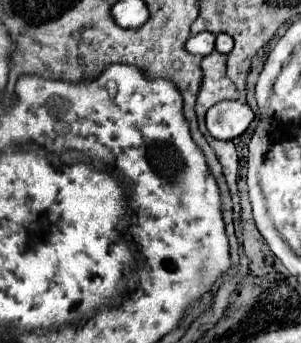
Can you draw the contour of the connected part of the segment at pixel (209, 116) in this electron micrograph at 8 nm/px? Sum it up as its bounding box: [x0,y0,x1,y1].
[206,100,254,140]

